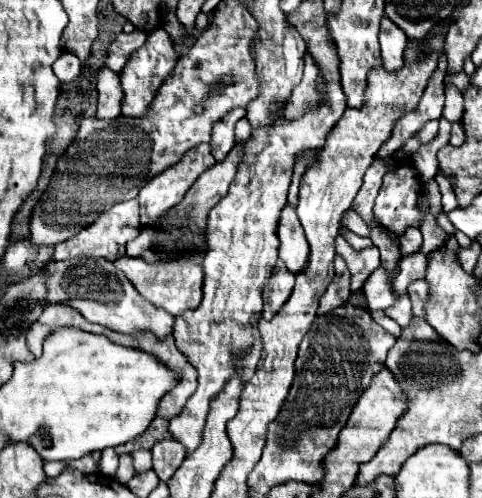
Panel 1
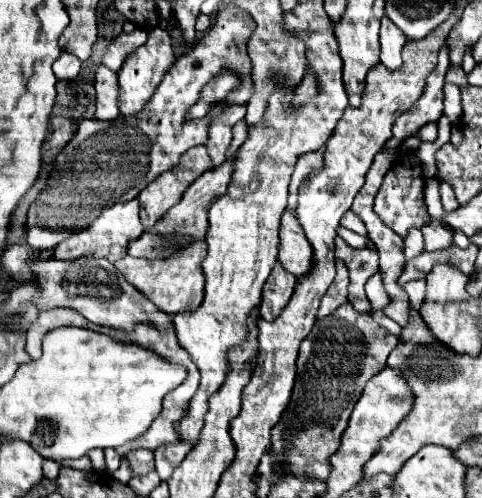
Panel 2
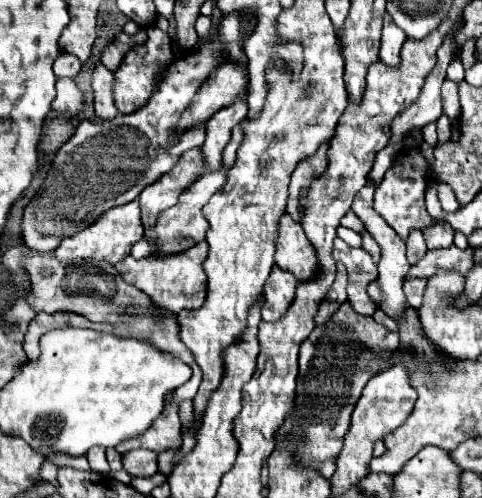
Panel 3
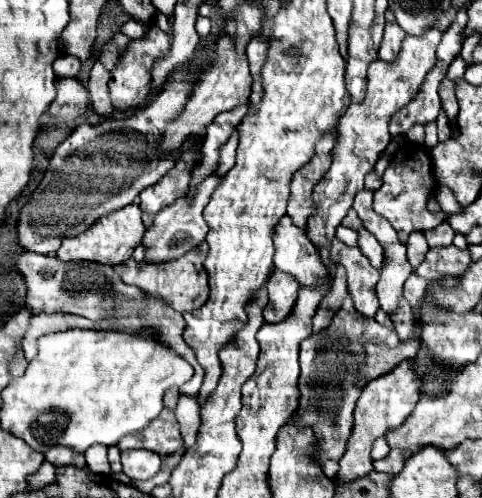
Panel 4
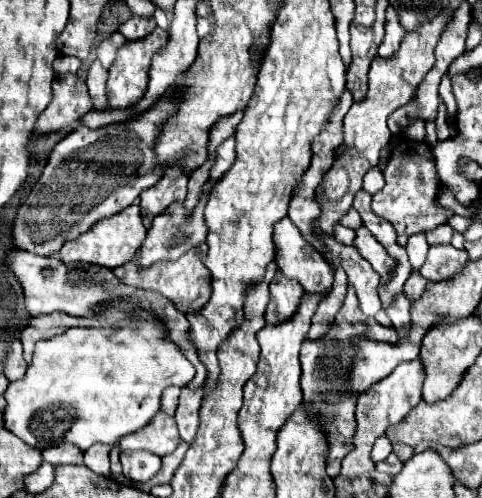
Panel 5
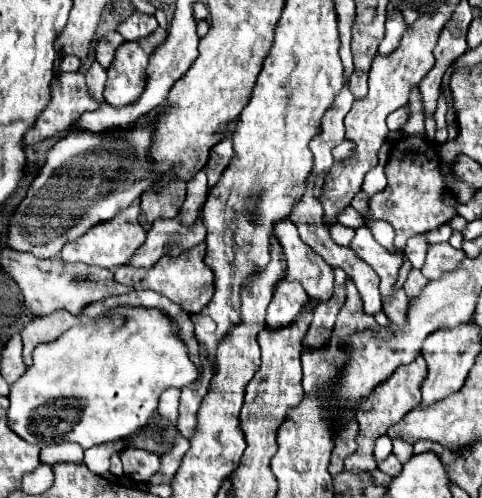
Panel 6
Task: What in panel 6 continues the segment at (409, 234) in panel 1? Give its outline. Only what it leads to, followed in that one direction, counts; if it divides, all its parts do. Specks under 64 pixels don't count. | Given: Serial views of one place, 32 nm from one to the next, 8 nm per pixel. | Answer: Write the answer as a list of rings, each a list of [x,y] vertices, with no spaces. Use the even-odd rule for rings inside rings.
[[[412,236],[406,244],[406,258],[410,260],[410,264],[414,268],[422,268],[424,258],[426,258],[426,250],[428,250],[428,242],[426,236]]]

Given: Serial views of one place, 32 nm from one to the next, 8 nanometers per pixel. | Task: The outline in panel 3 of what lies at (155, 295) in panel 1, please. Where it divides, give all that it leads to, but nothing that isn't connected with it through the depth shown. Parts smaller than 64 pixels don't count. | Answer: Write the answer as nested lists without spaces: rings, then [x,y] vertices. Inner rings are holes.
[[[200,242],[200,244],[192,246],[190,250],[186,250],[184,254],[168,256],[162,260],[160,258],[158,260],[154,260],[154,258],[152,260],[150,258],[134,260],[132,256],[128,256],[126,260],[116,264],[116,270],[120,272],[120,276],[124,276],[126,282],[140,288],[156,304],[178,314],[180,310],[196,310],[196,308],[200,308],[200,304],[204,304],[206,276],[204,276],[202,262],[206,260],[206,252],[208,252],[208,244]]]

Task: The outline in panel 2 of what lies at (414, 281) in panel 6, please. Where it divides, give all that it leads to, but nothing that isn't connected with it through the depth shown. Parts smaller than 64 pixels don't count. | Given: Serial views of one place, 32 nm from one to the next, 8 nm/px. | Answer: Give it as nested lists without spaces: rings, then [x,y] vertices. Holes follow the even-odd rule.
[[[414,280],[414,282],[406,284],[404,286],[404,292],[408,294],[410,306],[414,310],[420,310],[422,308],[422,302],[424,302],[424,292],[426,292],[426,280]]]

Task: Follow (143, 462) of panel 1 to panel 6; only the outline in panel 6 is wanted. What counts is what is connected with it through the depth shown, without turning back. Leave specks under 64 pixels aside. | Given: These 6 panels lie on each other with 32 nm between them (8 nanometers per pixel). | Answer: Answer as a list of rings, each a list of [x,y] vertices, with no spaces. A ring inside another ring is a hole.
[[[128,448],[120,454],[120,458],[124,464],[124,474],[136,482],[148,482],[160,468],[160,458],[148,450]]]

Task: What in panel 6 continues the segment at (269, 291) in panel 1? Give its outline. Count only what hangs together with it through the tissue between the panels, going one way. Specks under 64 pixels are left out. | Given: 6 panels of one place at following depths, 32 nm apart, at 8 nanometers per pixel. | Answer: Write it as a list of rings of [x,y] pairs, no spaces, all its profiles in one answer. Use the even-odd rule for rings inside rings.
[[[282,280],[276,286],[274,298],[267,308],[266,324],[268,328],[286,328],[288,324],[292,324],[298,318],[298,314],[308,304],[310,304],[310,298],[300,284]]]

